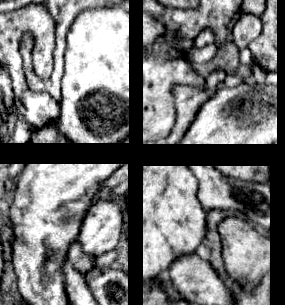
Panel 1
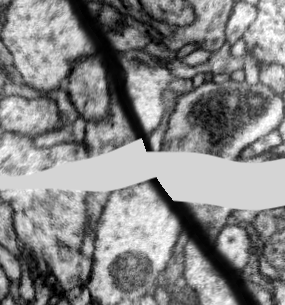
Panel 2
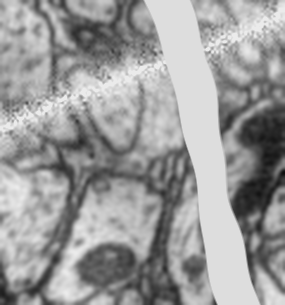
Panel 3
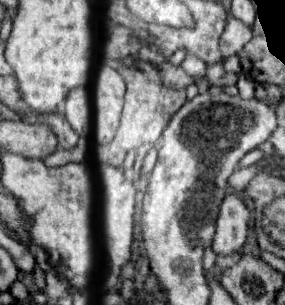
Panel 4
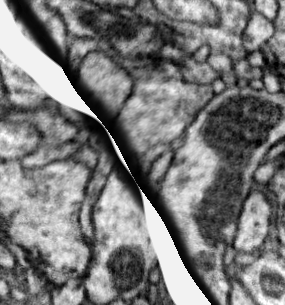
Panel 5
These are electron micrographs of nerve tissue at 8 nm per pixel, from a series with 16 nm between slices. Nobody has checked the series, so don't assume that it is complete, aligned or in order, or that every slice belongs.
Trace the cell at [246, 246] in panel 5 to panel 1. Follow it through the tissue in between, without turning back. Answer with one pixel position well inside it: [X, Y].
[103, 222]

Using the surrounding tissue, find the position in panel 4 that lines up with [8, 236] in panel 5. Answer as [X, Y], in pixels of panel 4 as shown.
[30, 236]

